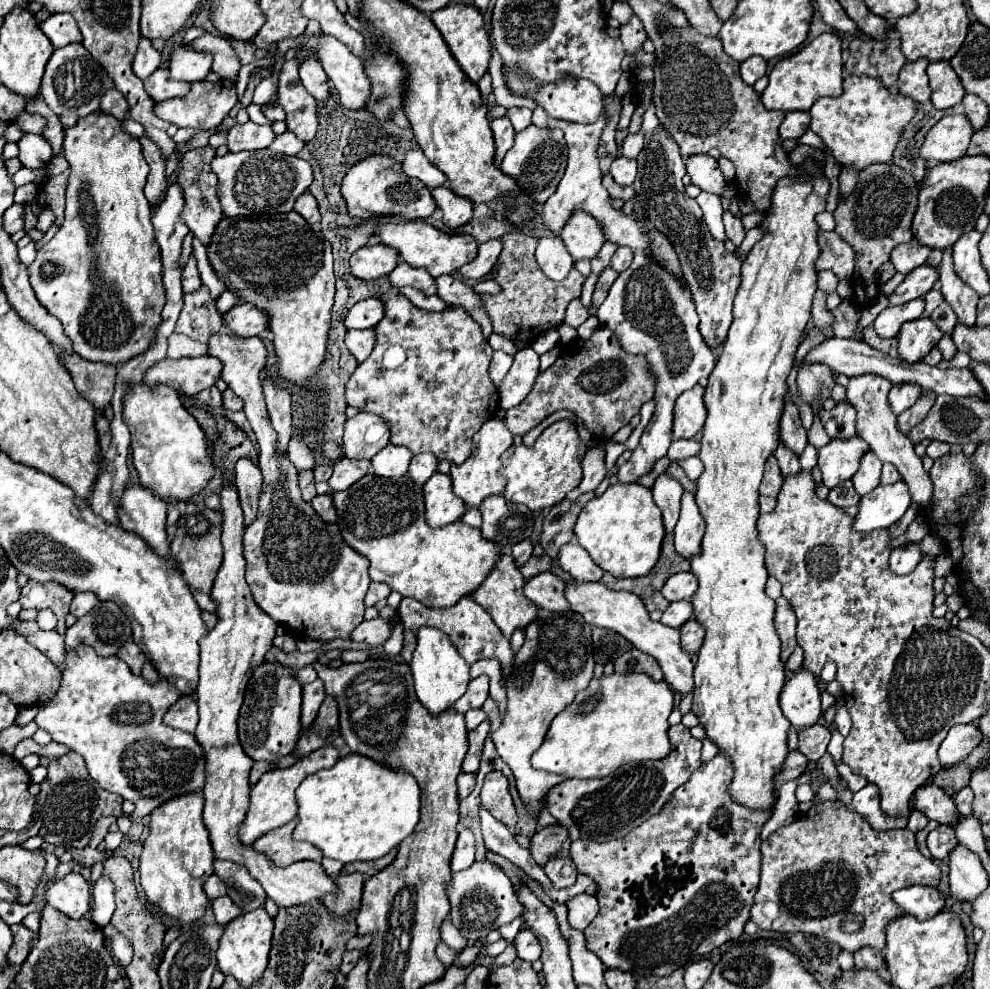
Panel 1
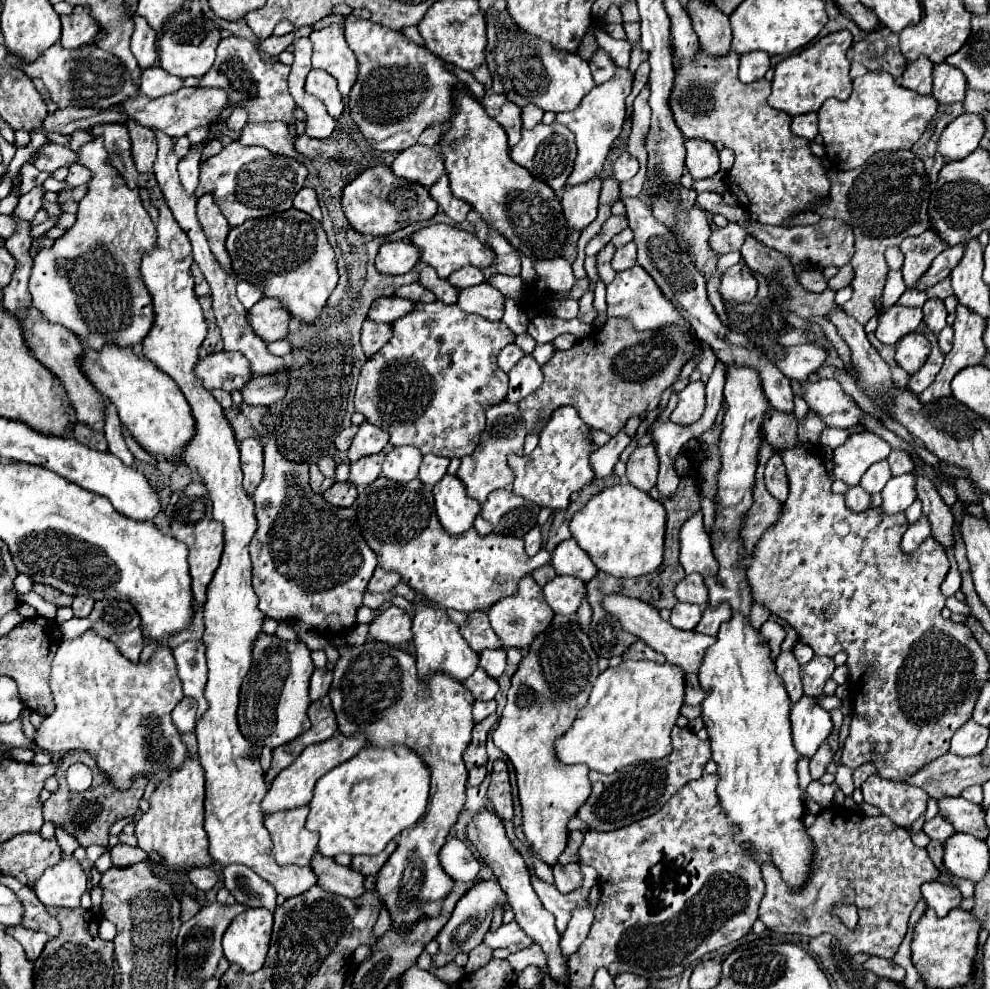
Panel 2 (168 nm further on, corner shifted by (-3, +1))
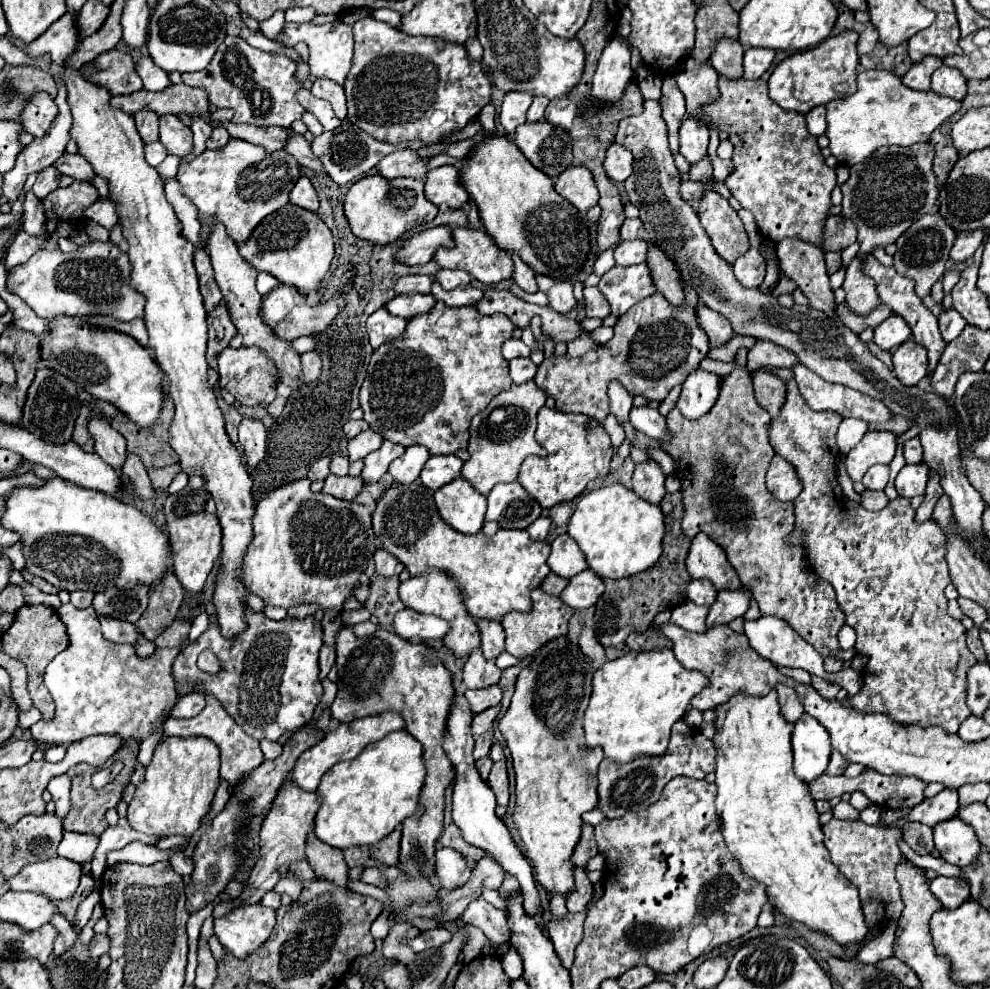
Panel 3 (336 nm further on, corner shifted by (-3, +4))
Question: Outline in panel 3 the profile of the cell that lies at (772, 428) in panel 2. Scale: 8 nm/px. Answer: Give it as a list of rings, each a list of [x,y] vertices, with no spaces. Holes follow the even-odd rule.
[[[760,368],[754,374],[754,394],[756,394],[758,404],[772,418],[776,418],[786,400],[786,384],[780,378],[776,378],[772,372]]]

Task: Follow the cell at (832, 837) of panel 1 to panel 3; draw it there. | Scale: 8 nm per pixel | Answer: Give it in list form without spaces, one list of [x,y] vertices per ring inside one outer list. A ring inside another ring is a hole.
[[[832,818],[828,824],[824,824],[822,832],[824,832],[824,844],[826,844],[826,848],[828,848],[828,852],[832,856],[832,862],[836,864],[840,874],[846,876],[860,892],[860,902],[862,902],[866,926],[870,930],[868,936],[860,944],[842,946],[834,938],[824,936],[818,930],[810,930],[808,926],[800,924],[800,922],[788,920],[778,910],[774,910],[774,920],[776,920],[776,924],[786,924],[786,926],[794,928],[796,932],[800,932],[806,938],[806,942],[812,944],[816,950],[828,950],[832,956],[838,956],[838,958],[844,958],[844,960],[852,960],[852,958],[856,958],[856,954],[858,954],[858,950],[862,946],[866,946],[870,940],[876,938],[876,930],[882,930],[890,922],[898,922],[898,918],[900,918],[900,914],[904,910],[904,906],[900,902],[898,882],[894,878],[894,870],[904,858],[902,852],[900,852],[900,846],[898,846],[898,842],[904,836],[902,836],[900,828],[882,826],[882,824],[870,826],[870,824],[862,822],[862,820],[838,820],[838,818]]]

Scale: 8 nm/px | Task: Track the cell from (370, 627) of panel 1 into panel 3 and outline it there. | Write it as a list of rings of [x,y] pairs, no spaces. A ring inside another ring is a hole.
[[[404,608],[394,616],[392,628],[404,640],[438,640],[448,632],[448,622],[438,616],[426,616]]]

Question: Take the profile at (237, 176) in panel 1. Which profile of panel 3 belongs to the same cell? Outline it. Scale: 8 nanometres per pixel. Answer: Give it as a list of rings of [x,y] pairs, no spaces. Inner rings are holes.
[[[232,138],[224,148],[206,150],[190,164],[182,164],[176,178],[182,182],[184,194],[198,206],[204,240],[210,232],[208,224],[214,218],[226,226],[234,242],[244,242],[262,218],[288,204],[290,190],[300,178],[300,168],[284,150],[266,152],[262,146]]]

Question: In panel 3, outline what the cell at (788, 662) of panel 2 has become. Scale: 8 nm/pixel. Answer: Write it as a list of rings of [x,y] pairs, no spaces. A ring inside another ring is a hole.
[[[778,684],[778,702],[782,708],[782,714],[788,722],[796,722],[796,718],[800,718],[800,714],[804,712],[804,706],[796,694],[794,686],[786,686],[786,684]]]

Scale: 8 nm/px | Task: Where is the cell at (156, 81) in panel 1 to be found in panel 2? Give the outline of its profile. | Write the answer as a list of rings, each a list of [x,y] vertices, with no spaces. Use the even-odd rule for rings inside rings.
[[[148,67],[140,75],[140,91],[152,99],[176,93],[182,87],[182,79],[166,73],[162,67]]]

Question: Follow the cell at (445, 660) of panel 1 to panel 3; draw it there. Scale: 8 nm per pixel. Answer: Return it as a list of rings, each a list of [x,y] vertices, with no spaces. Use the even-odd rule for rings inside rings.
[[[426,570],[424,574],[410,578],[408,582],[400,584],[400,600],[404,602],[406,608],[420,612],[420,614],[434,614],[444,618],[450,624],[448,634],[442,638],[442,644],[458,658],[468,658],[478,646],[480,646],[480,632],[476,626],[476,620],[468,616],[468,612],[464,610],[462,598],[456,590],[456,584],[440,570]]]

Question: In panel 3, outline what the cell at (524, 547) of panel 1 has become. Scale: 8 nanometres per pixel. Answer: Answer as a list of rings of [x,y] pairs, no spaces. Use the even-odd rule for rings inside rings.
[[[538,518],[536,522],[532,522],[528,528],[526,528],[526,532],[530,534],[530,538],[534,540],[534,542],[540,542],[540,540],[546,540],[546,536],[548,536],[548,530],[550,530],[550,518]]]

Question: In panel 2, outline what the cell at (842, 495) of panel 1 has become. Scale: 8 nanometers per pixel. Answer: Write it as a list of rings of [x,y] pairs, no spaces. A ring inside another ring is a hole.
[[[850,487],[850,491],[844,495],[846,497],[846,505],[854,511],[866,511],[870,509],[870,503],[872,503],[872,497],[870,493],[864,493],[862,487]]]

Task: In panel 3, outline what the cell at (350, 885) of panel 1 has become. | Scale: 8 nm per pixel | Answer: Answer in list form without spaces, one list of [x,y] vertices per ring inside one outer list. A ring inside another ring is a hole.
[[[308,834],[306,860],[312,866],[318,880],[328,880],[336,886],[348,886],[348,866],[344,862],[342,850],[336,850],[320,842],[314,834]]]

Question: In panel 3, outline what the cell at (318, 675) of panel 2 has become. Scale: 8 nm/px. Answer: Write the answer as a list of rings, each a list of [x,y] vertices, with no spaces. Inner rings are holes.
[[[322,646],[322,650],[320,650],[320,680],[324,680],[328,676],[334,660],[336,660],[334,646]]]

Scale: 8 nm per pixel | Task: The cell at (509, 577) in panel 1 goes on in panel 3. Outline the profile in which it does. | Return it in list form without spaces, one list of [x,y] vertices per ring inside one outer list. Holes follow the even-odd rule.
[[[534,588],[532,590],[532,610],[508,612],[500,620],[500,624],[506,632],[506,652],[510,652],[512,656],[516,656],[520,660],[534,654],[540,646],[544,646],[544,642],[548,642],[556,636],[564,636],[568,632],[568,620],[572,614],[574,614],[574,610],[570,606],[564,606],[564,602],[560,602],[558,596],[552,596],[540,588]]]

